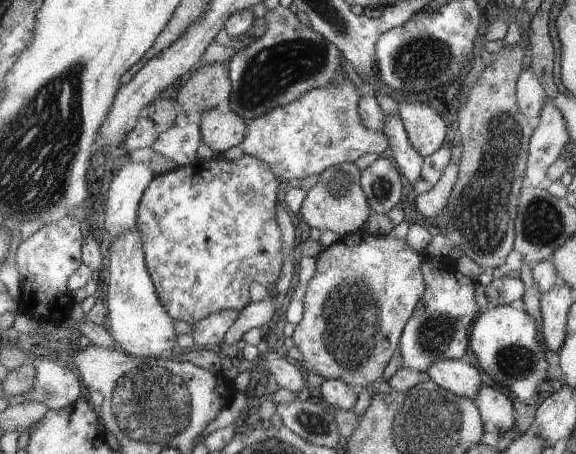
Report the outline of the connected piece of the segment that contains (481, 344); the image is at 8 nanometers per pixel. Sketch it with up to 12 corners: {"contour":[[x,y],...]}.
{"contour":[[504,305],[470,335],[479,366],[520,402],[548,376],[536,320]]}

